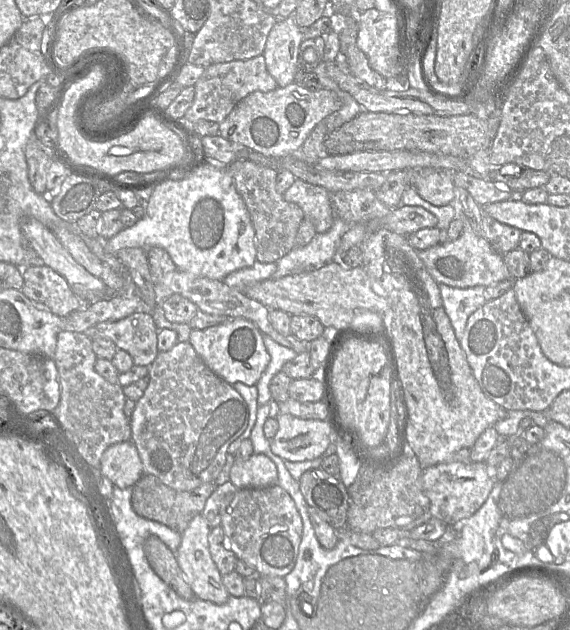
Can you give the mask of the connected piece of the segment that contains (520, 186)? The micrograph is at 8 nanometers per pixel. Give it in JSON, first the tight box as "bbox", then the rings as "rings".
{"bbox":[487,163,551,195],"rings":[[[516,163],[491,166],[487,179],[493,183],[503,183],[513,195],[521,195],[527,189],[545,187],[551,174],[543,170],[533,170]]]}

